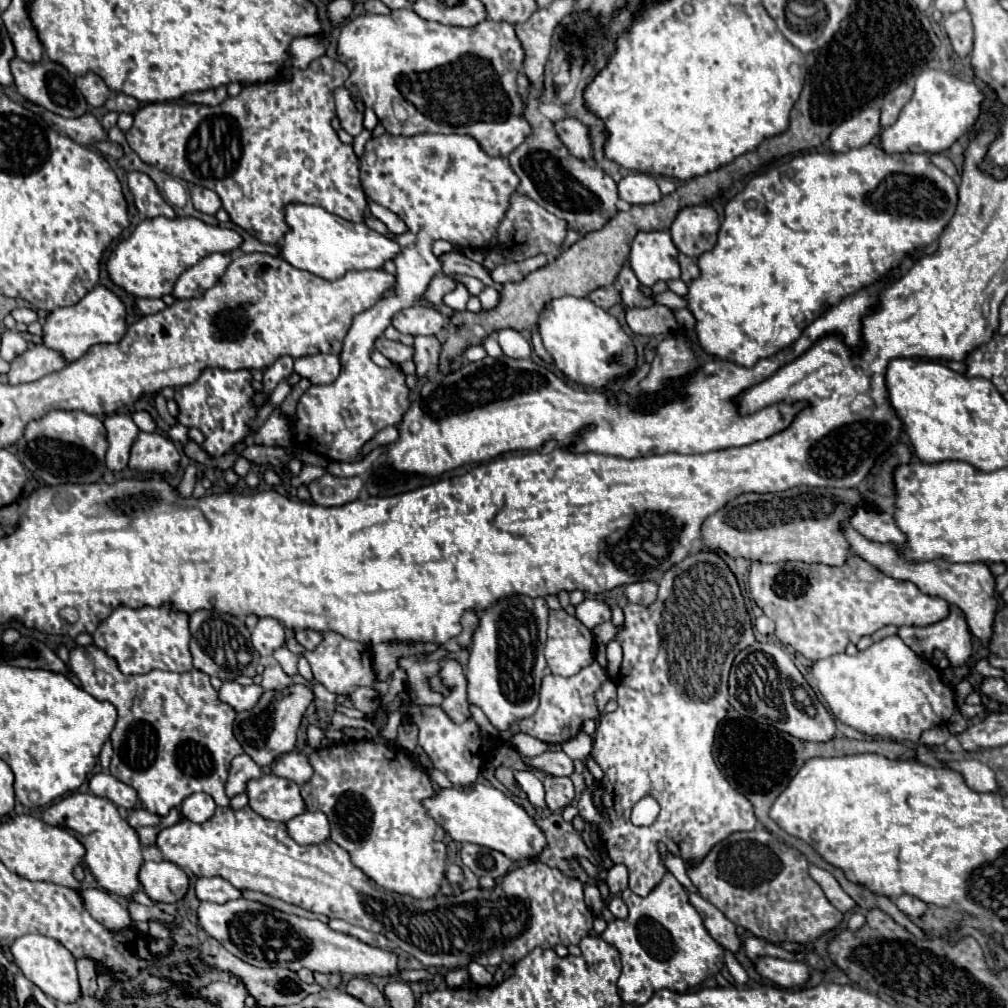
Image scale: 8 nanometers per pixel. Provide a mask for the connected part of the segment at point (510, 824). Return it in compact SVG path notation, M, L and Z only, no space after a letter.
M477 781L465 789L439 789L435 797L425 801L429 817L433 817L455 841L475 843L489 849L495 849L507 855L511 861L529 861L535 859L547 845L543 829L519 807L513 799L503 795L489 783Z

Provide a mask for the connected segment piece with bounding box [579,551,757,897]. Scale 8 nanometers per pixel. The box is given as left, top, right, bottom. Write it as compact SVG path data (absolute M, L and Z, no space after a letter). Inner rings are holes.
M697 551L675 563L659 581L659 595L651 605L643 607L627 603L623 607L623 613L623 631L615 635L623 649L623 663L617 679L619 707L599 719L591 751L591 757L605 771L605 777L599 785L605 791L603 805L609 819L603 819L595 811L589 795L593 787L589 787L581 795L579 813L583 819L599 829L609 857L615 863L627 865L629 889L645 897L667 871L661 865L657 843L663 841L671 853L687 861L699 861L717 841L729 837L735 831L751 831L757 823L749 799L737 793L725 781L711 755L715 741L713 735L719 721L727 715L729 709L727 677L733 657L747 645L753 645L755 635L737 579L715 551ZM645 795L651 795L661 805L661 813L651 827L635 827L631 823L631 809Z

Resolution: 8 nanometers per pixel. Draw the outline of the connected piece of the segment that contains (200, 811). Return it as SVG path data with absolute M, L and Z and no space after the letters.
M193 793L183 801L181 813L185 819L189 819L193 823L205 823L207 819L211 819L215 807L217 805L215 805L213 797L209 797L207 793Z

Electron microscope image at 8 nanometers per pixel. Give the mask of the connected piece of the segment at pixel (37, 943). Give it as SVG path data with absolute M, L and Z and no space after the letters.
M23 935L13 941L11 955L15 959L15 965L23 971L23 975L33 981L47 997L61 1001L61 1003L75 1003L79 999L79 981L77 981L77 969L75 969L75 957L55 939L45 935Z

